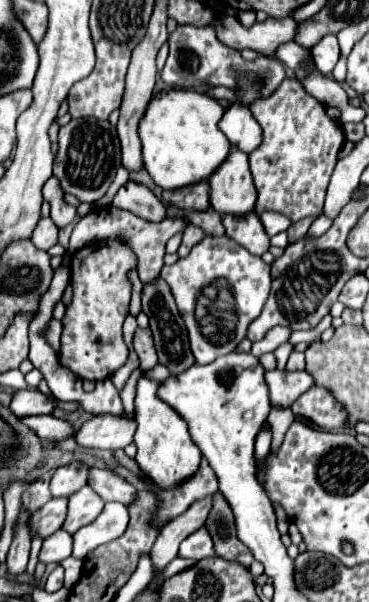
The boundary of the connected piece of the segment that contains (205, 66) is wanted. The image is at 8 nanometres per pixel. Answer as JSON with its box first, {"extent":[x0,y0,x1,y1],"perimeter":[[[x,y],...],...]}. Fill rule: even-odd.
{"extent":[160,26,286,106],"perimeter":[[[178,26],[176,32],[168,38],[170,54],[164,70],[160,72],[164,84],[192,88],[198,84],[210,86],[226,86],[236,92],[236,102],[240,106],[254,104],[254,100],[262,100],[272,96],[278,90],[278,84],[286,80],[284,64],[276,56],[258,56],[254,60],[244,60],[236,48],[222,44],[210,26],[194,28],[194,26]]]}

